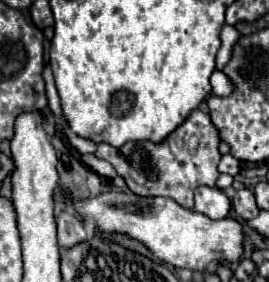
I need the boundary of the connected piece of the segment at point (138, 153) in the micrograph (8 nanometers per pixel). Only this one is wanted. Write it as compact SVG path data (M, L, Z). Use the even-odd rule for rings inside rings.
M193 110L183 120L183 124L177 126L163 142L139 140L125 142L119 148L101 142L95 156L111 162L117 174L137 196L167 196L179 202L183 208L193 208L193 190L201 184L215 186L219 178L219 142L219 134L215 134L215 126L211 126L211 118L207 118L207 112Z

